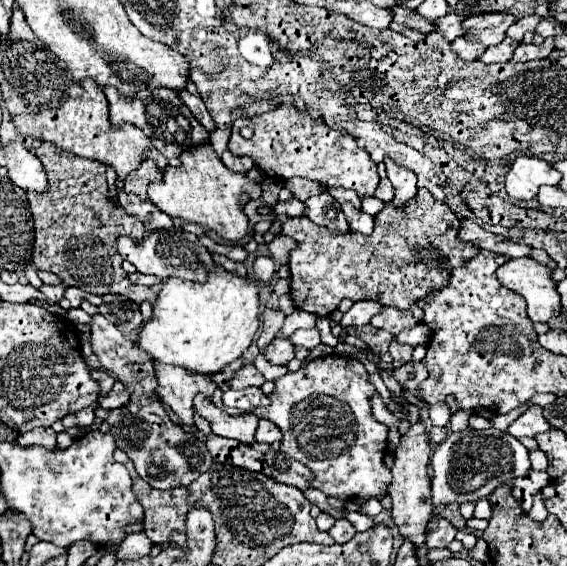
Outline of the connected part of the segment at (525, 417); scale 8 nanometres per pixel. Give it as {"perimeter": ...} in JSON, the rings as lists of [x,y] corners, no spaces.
{"perimeter":[[[530,406],[516,422],[510,424],[508,432],[514,438],[522,438],[522,436],[536,436],[540,432],[548,432],[550,424],[546,424],[544,416],[542,416],[542,408],[540,406]]]}

